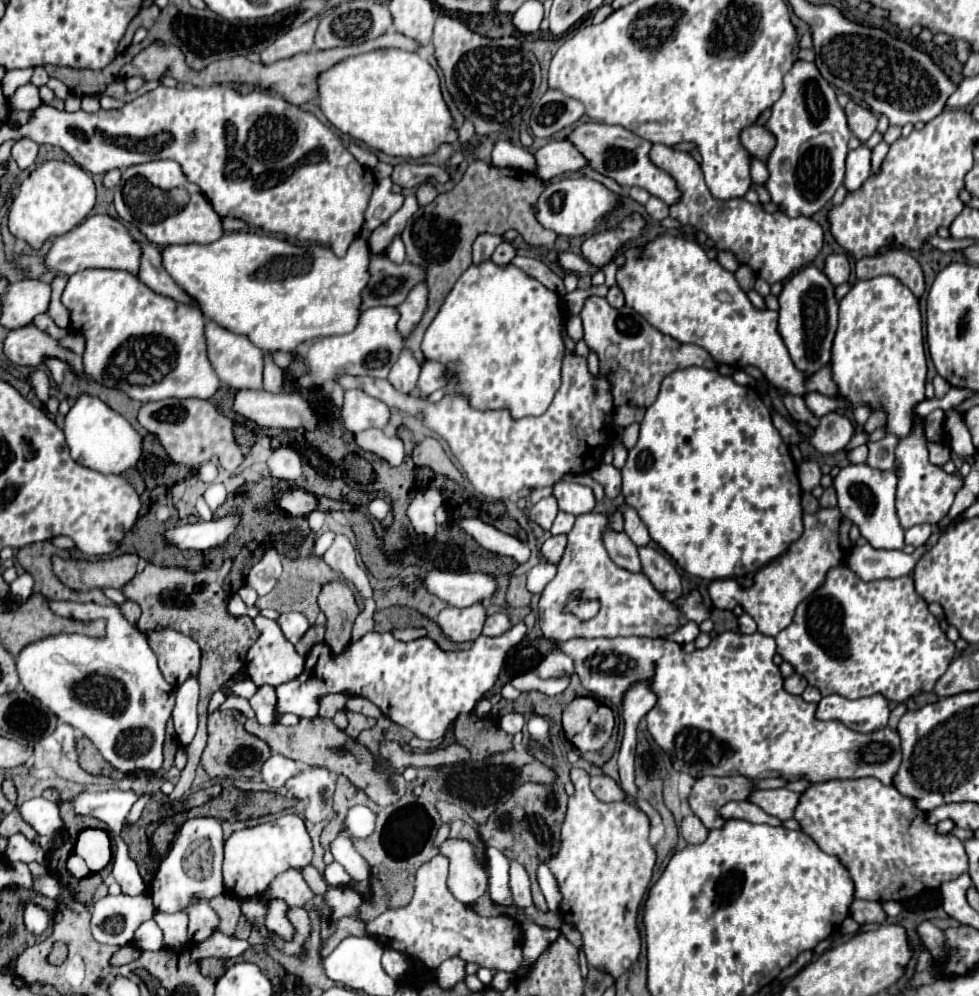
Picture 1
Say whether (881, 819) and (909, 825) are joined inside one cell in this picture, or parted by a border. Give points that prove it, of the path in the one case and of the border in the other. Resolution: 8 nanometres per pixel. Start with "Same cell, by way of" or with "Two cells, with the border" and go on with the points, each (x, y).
Same cell, by way of (896, 823)

